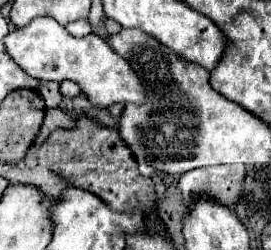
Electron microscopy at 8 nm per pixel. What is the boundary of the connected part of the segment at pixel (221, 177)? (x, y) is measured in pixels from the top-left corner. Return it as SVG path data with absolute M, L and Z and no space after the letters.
M216 165L184 173L178 181L184 193L184 205L194 203L194 193L214 195L226 207L234 207L244 187L244 165Z

